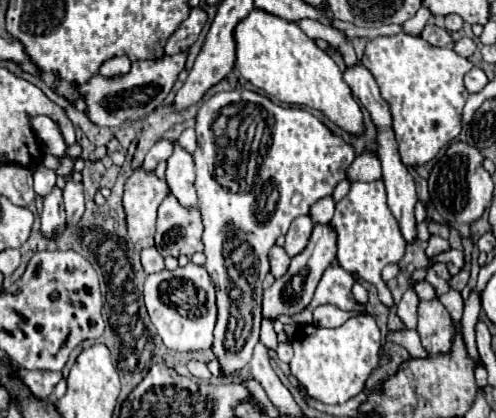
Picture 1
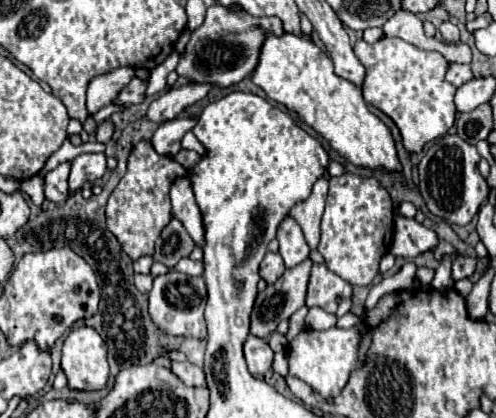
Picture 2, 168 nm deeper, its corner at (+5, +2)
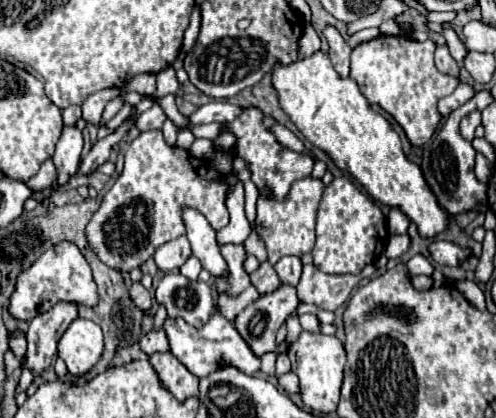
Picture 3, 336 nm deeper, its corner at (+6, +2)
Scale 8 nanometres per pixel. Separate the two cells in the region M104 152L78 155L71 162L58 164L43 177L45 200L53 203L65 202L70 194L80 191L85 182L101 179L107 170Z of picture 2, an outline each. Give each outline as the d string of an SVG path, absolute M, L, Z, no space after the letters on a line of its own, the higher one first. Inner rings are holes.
M104 152L85 153L71 161L69 175L69 193L80 191L85 182L95 182L101 179L107 170L107 156Z
M63 162L43 177L45 200L53 203L65 202L70 196L68 182L70 172L71 162Z

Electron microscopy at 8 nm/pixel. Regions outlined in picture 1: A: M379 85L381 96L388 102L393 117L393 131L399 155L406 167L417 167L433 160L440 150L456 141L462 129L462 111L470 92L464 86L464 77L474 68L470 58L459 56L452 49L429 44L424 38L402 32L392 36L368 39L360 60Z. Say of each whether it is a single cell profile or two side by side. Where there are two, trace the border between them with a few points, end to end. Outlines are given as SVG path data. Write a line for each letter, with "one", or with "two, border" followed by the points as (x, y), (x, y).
A: one

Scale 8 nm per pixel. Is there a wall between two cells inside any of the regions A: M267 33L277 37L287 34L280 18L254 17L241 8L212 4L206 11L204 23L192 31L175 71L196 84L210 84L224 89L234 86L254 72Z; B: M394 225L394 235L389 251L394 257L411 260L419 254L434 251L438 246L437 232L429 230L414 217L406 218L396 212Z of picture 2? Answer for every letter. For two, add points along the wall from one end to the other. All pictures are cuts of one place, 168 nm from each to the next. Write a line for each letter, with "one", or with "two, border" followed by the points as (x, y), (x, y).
A: one
B: one

